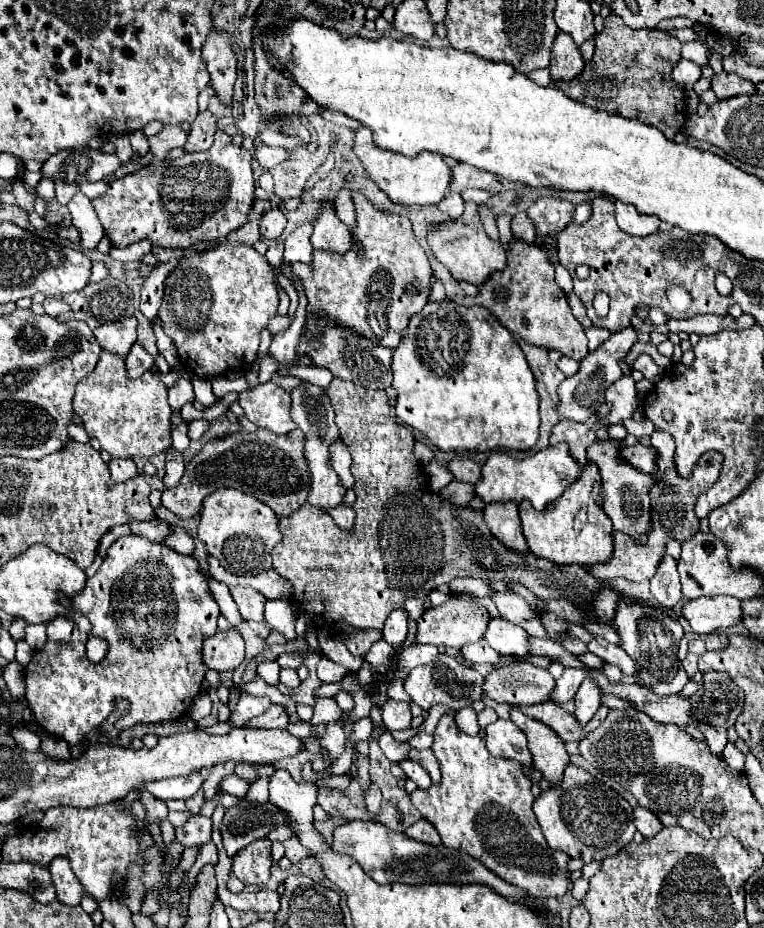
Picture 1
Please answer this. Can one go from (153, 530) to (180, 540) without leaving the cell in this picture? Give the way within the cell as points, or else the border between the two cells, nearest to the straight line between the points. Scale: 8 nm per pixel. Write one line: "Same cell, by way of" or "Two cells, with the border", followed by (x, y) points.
Two cells, with the border (160, 542), (160, 540), (163, 540), (164, 538), (170, 536), (171, 532), (168, 528), (169, 525)

